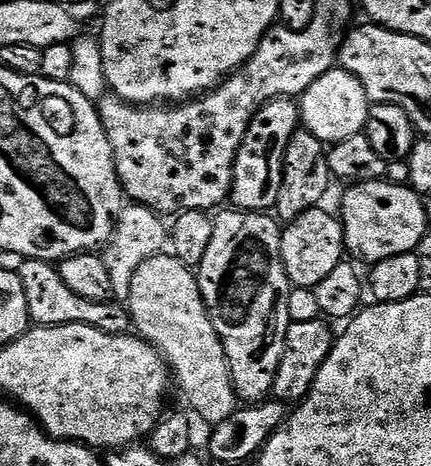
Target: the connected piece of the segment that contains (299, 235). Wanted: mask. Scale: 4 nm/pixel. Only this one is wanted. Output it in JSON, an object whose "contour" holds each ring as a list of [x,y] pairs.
{"contour":[[[315,208],[296,216],[285,223],[280,240],[280,256],[286,269],[291,287],[299,286],[312,290],[320,280],[324,280],[344,260],[347,253],[346,234],[342,223],[326,211],[326,208]]]}

